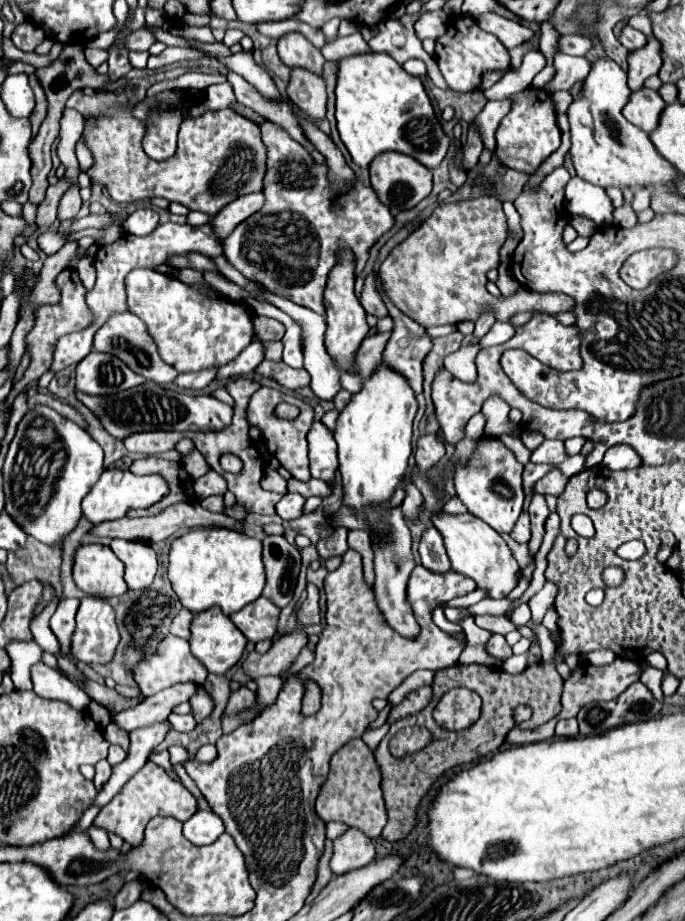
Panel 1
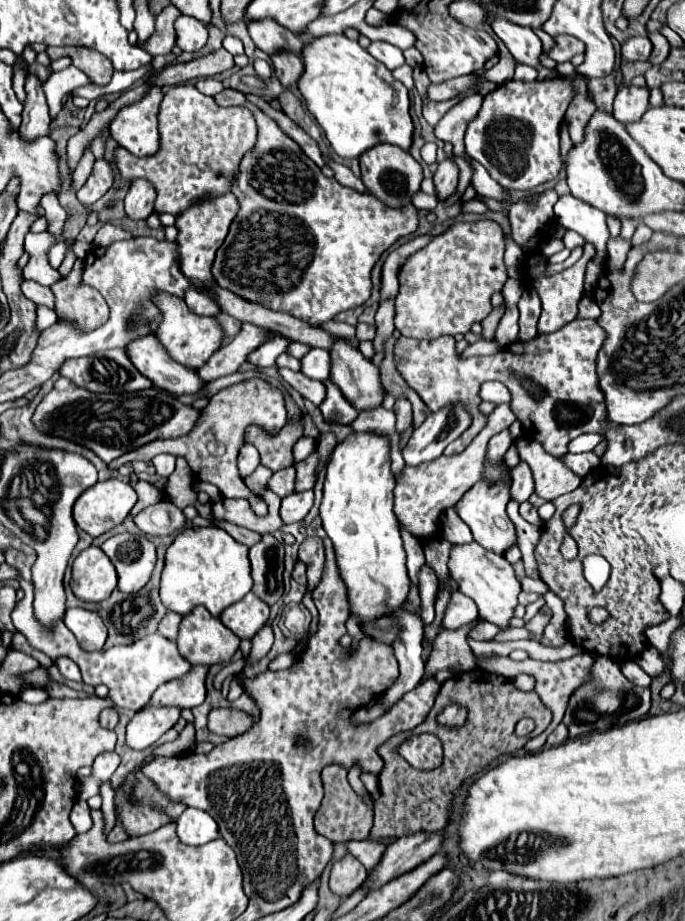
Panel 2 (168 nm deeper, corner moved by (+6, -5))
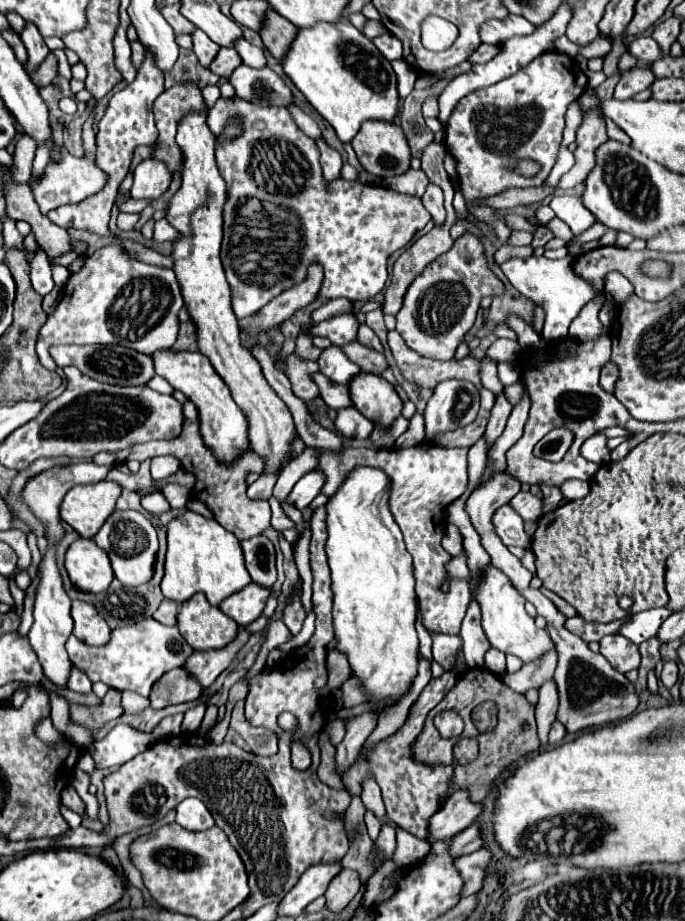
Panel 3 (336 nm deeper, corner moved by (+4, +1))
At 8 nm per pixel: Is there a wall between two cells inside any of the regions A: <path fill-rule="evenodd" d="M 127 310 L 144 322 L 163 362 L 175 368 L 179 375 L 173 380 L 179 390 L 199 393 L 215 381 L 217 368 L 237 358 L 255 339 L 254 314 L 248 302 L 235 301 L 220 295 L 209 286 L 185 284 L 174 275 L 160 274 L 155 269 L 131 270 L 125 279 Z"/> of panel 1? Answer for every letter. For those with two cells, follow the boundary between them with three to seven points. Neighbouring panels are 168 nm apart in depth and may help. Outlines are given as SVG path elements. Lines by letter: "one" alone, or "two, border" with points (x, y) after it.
A: two, border (216, 369), (208, 368), (179, 374)

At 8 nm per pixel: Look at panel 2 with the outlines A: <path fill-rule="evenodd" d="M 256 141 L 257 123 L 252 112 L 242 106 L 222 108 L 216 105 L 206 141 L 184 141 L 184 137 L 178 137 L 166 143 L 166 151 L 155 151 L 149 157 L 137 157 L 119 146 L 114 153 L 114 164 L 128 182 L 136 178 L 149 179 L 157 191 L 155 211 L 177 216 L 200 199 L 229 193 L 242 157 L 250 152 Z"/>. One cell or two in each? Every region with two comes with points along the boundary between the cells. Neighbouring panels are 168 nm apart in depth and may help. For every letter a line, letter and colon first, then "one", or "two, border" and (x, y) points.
A: one

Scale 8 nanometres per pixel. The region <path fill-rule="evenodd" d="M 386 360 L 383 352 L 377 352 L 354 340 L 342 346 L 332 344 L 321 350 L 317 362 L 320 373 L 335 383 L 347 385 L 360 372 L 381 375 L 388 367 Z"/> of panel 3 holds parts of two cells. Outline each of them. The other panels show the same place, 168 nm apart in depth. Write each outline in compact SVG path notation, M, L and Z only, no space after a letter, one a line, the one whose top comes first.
M357 340L339 346L339 349L342 353L347 354L347 359L360 366L361 372L381 375L388 367L383 352L377 352L376 349L365 347Z
M334 344L321 350L317 362L320 373L335 383L343 385L347 385L351 382L352 377L361 372L360 366L347 359L347 354L342 353L339 346L334 346Z

